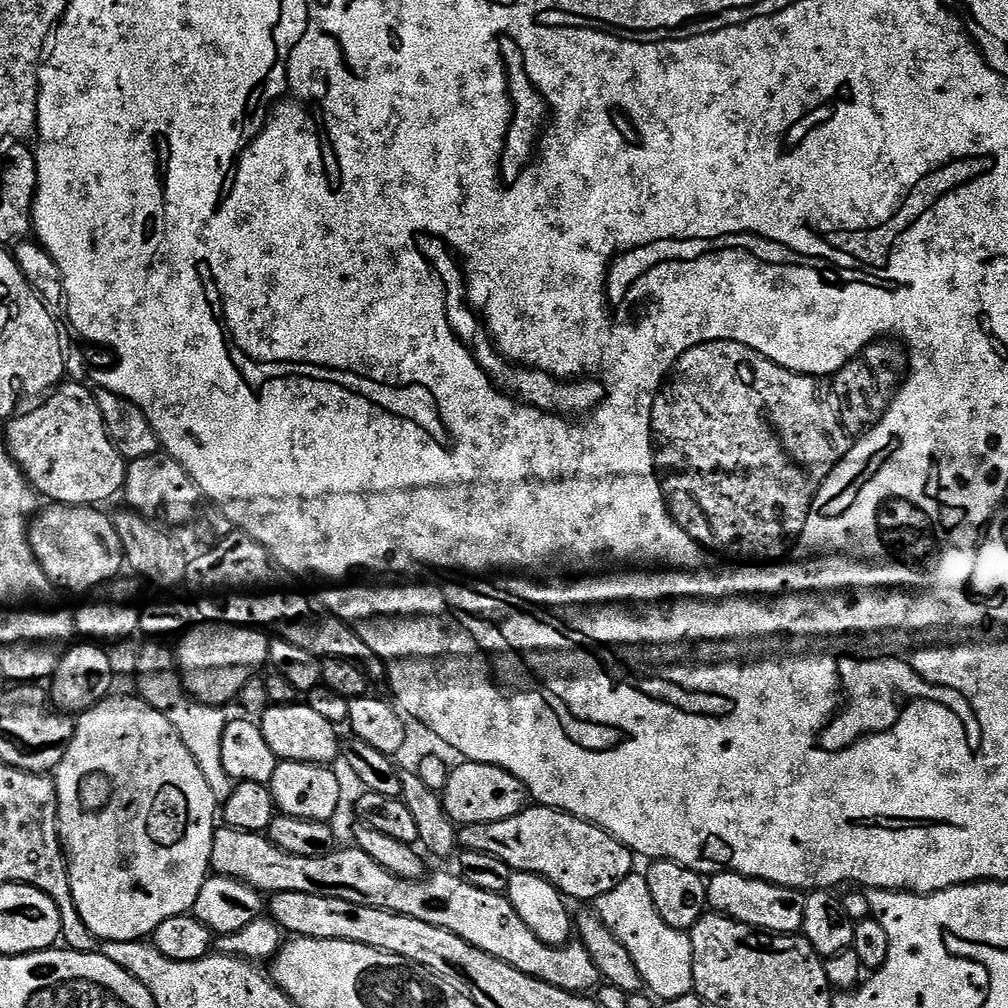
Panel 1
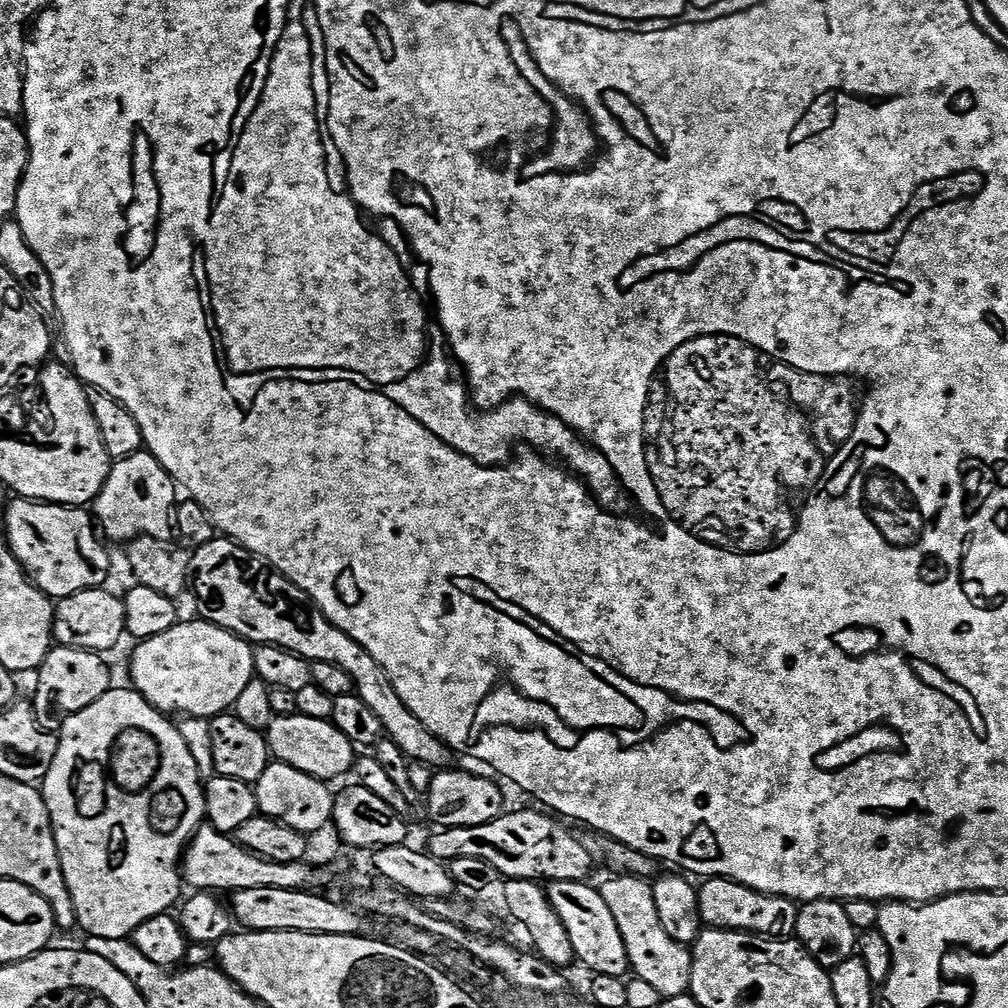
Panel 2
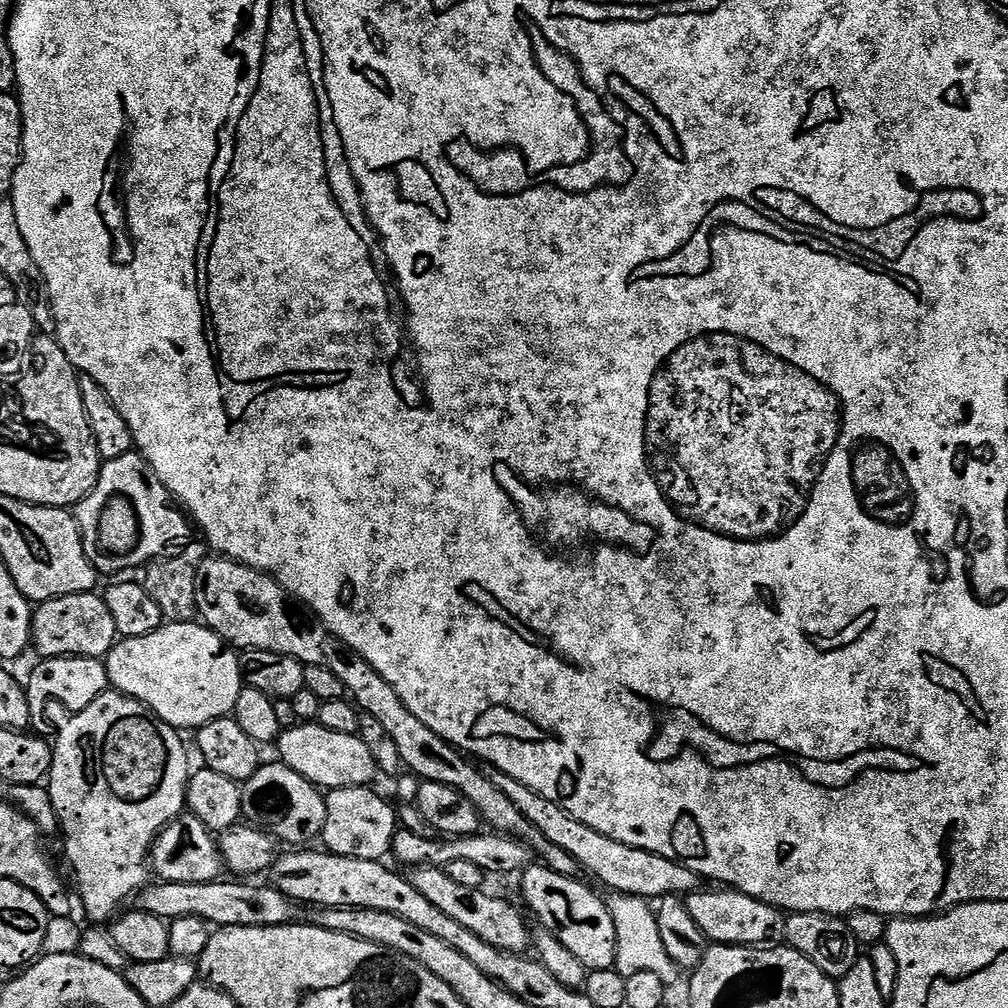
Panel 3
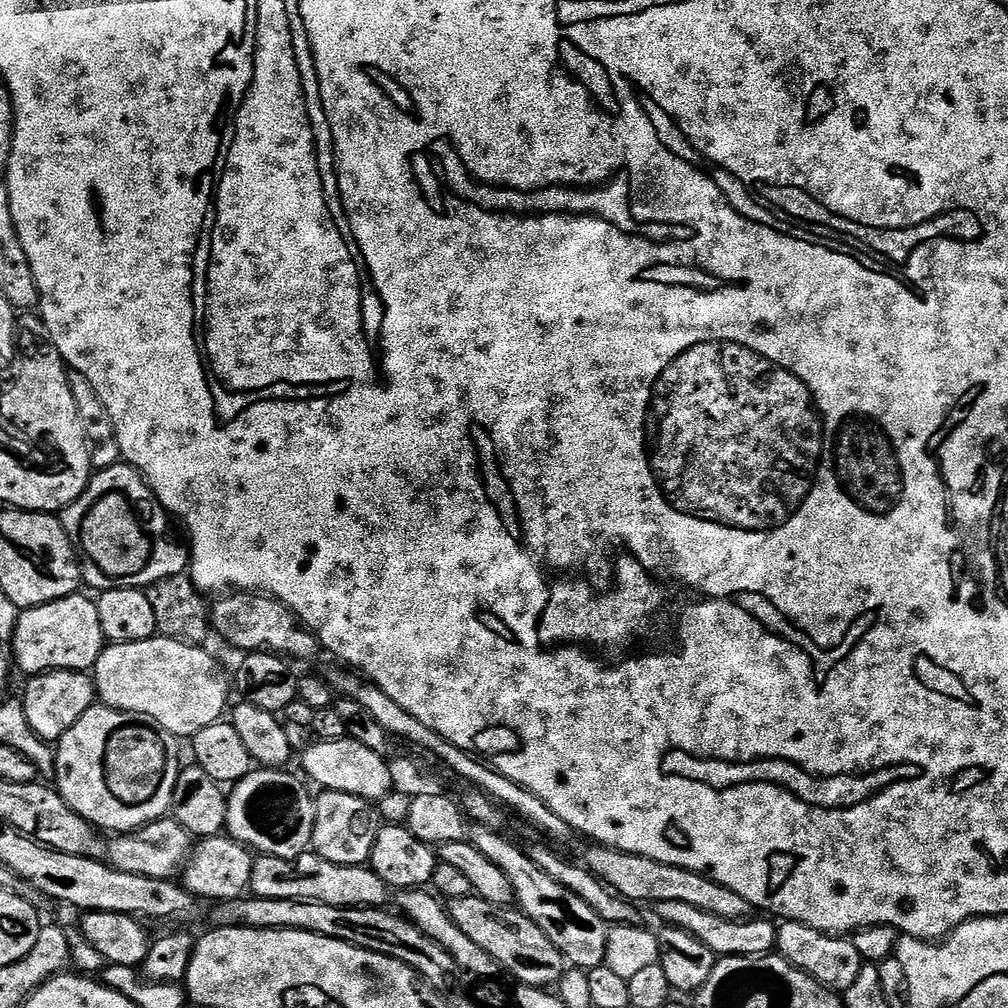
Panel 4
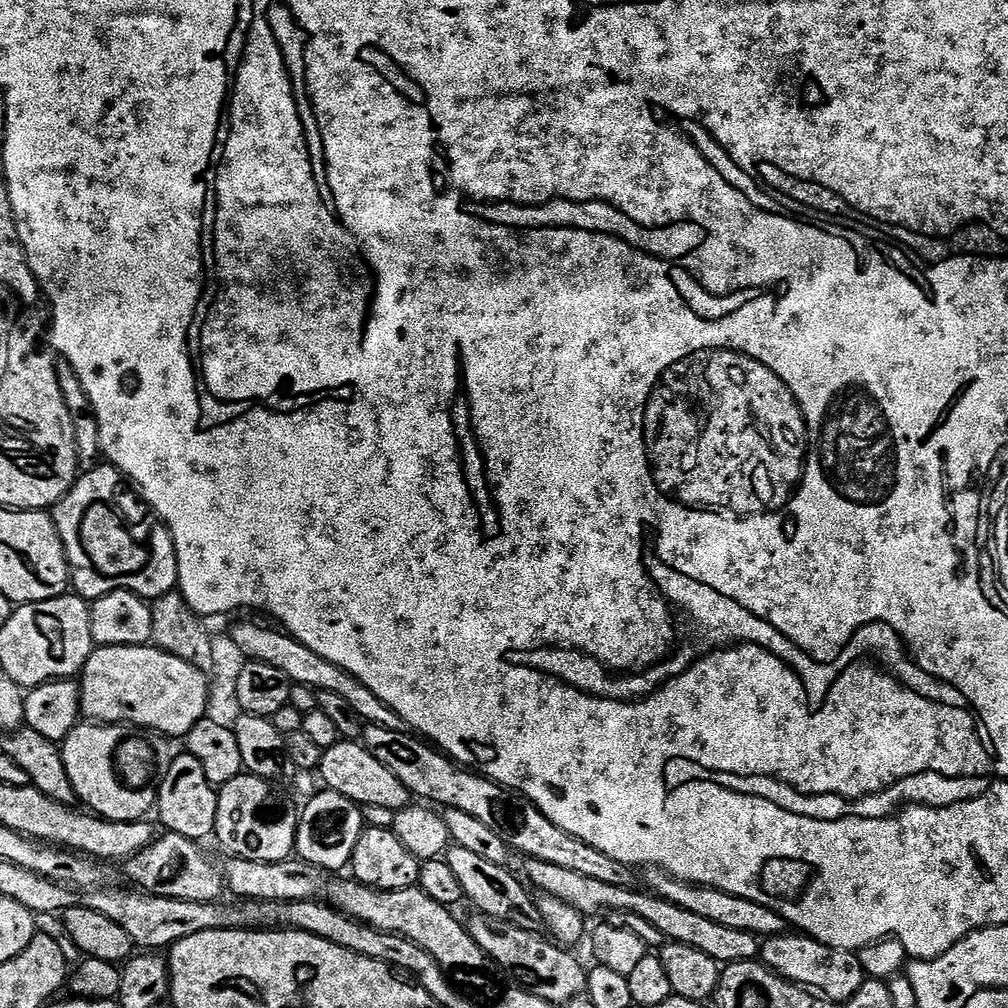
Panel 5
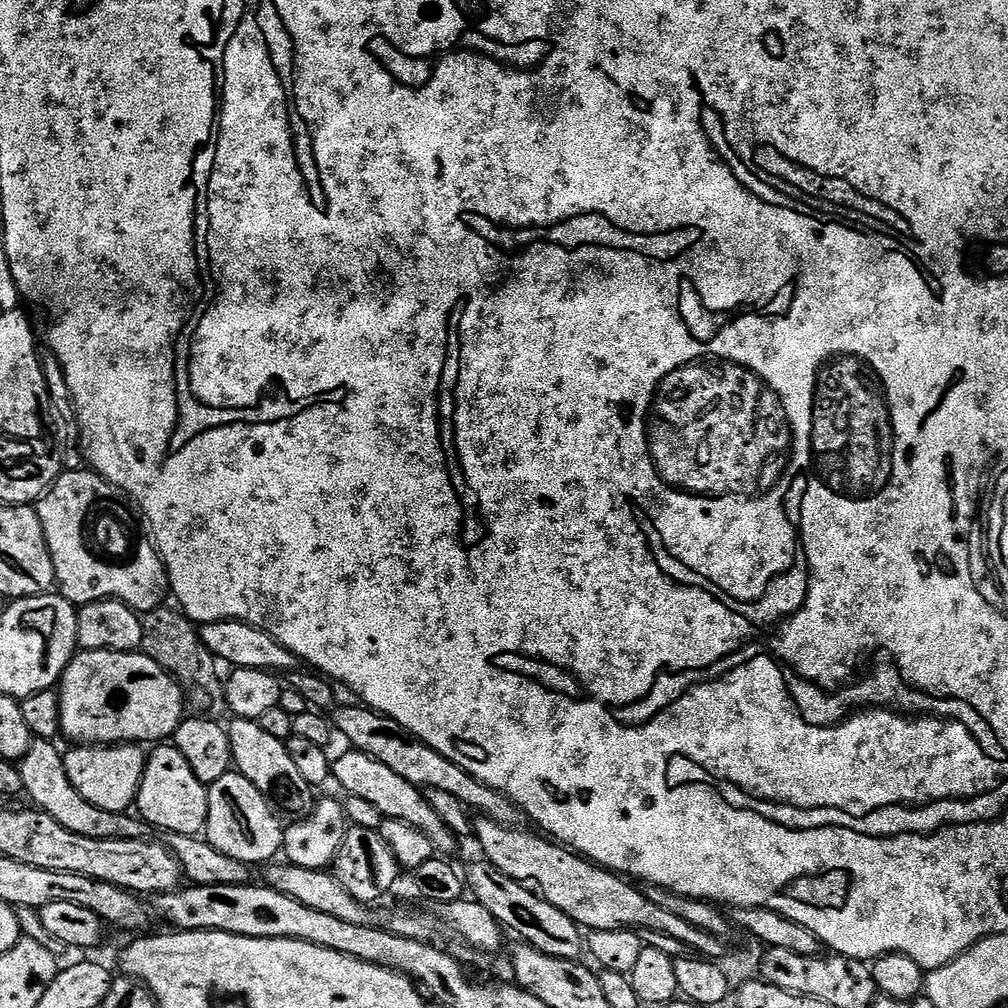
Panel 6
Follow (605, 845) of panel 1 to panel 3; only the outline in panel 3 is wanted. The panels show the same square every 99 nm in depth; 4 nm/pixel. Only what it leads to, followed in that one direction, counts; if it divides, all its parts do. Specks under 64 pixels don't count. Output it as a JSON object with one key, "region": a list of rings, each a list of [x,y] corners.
{"region":[[[405,830],[397,831],[392,840],[391,855],[396,856],[400,864],[408,864],[409,869],[414,868],[443,868],[452,862],[472,862],[475,866],[483,868],[485,873],[516,872],[528,867],[530,863],[530,849],[528,845],[521,844],[519,840],[503,834],[477,834],[474,836],[457,836],[455,838],[441,838],[436,841],[418,838],[417,835]]]}

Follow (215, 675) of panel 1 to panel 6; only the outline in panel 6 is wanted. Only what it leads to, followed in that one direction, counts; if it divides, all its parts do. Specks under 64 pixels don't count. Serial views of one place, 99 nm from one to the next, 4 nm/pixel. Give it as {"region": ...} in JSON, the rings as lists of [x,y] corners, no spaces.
{"region":[[[137,650],[135,652],[86,652],[77,651],[66,666],[58,685],[60,698],[60,730],[76,746],[107,746],[131,744],[148,746],[175,737],[176,727],[186,716],[186,692],[158,662]]]}

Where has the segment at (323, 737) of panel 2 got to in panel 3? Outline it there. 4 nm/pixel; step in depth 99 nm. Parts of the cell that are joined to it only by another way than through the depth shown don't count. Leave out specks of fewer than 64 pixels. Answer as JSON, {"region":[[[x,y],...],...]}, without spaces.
{"region":[[[300,722],[295,728],[281,731],[278,741],[280,748],[279,759],[290,770],[302,774],[311,784],[316,785],[321,790],[331,790],[334,788],[363,788],[371,785],[372,779],[378,776],[378,769],[370,750],[366,750],[366,742],[362,742],[359,735],[334,734],[332,730],[326,730],[319,722]]]}

